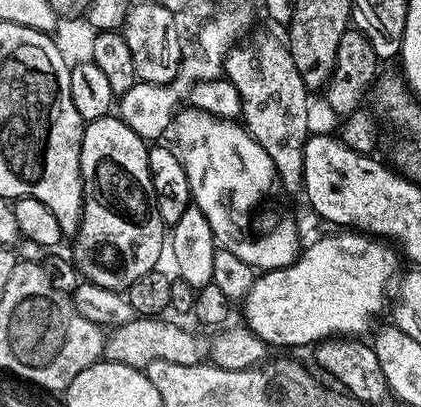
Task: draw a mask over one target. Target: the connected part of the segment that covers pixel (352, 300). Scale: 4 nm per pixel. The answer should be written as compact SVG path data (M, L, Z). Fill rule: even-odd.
M338 232L316 239L290 266L255 277L244 299L245 325L270 348L309 347L331 336L369 335L375 329L374 317L386 306L386 285L398 266L397 256L386 246L365 232Z

